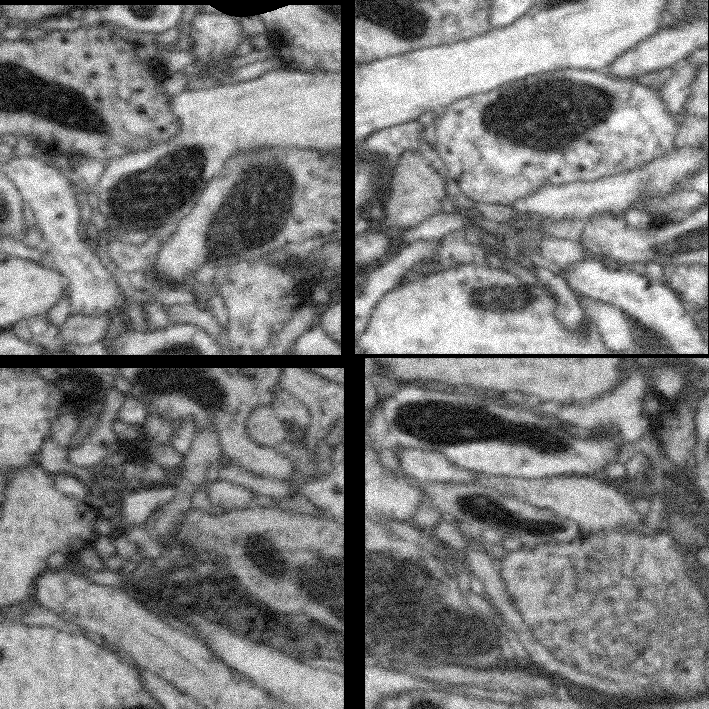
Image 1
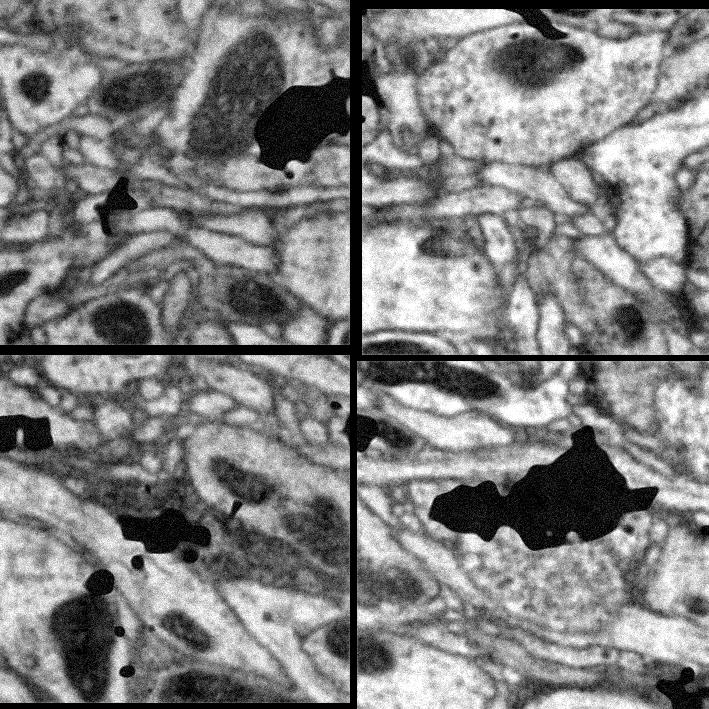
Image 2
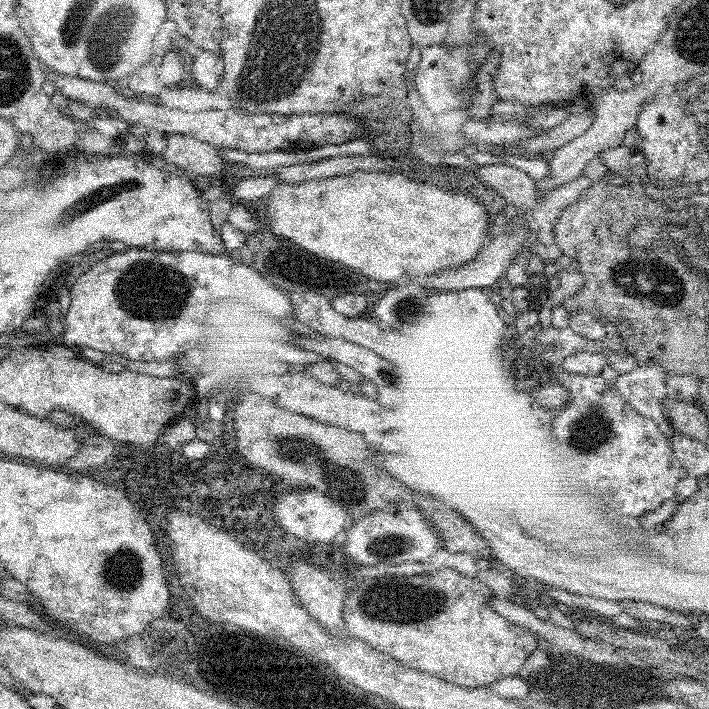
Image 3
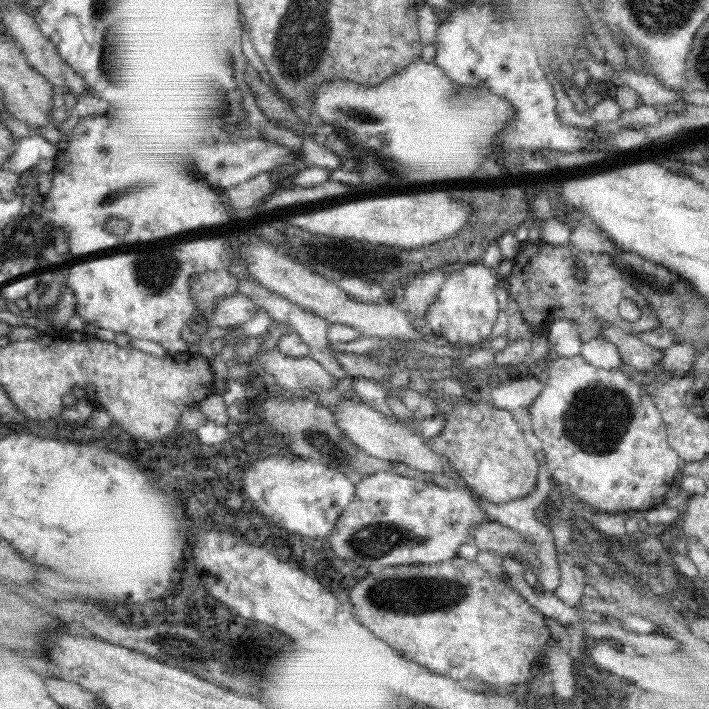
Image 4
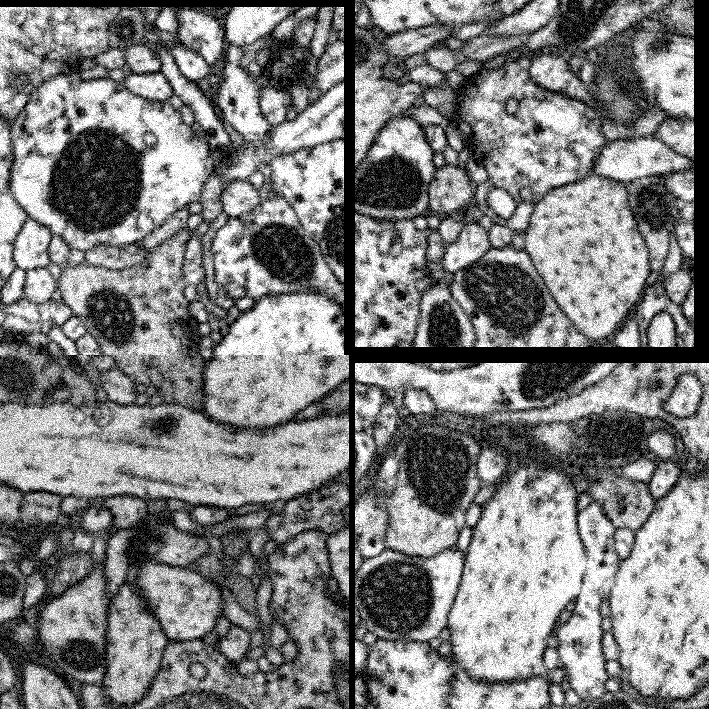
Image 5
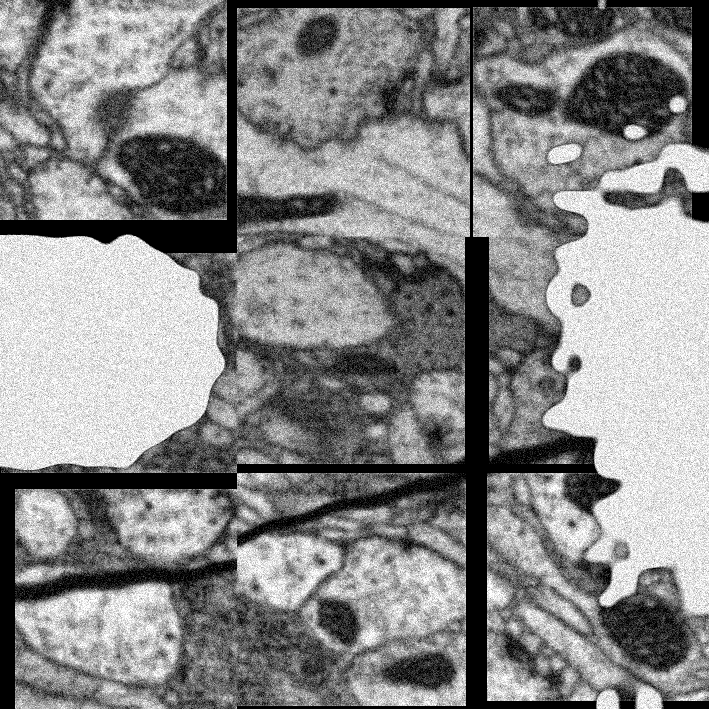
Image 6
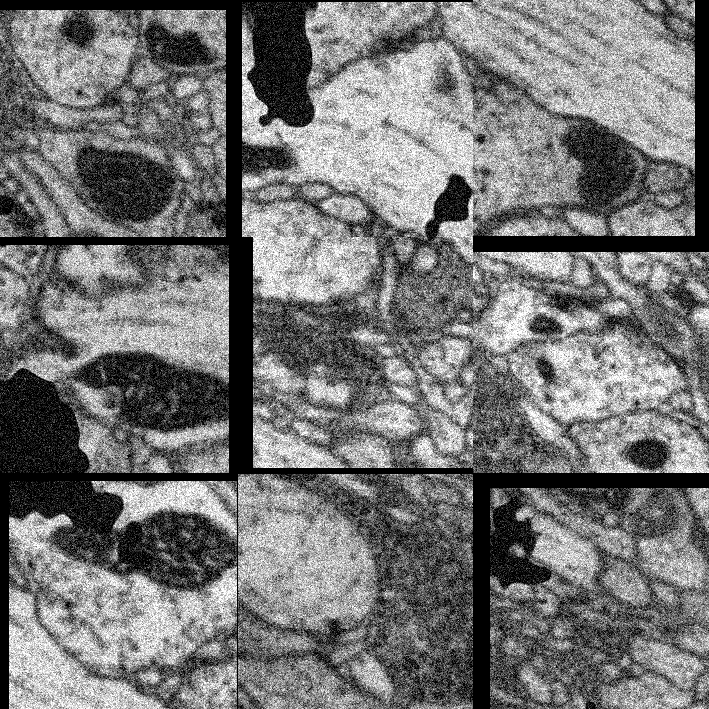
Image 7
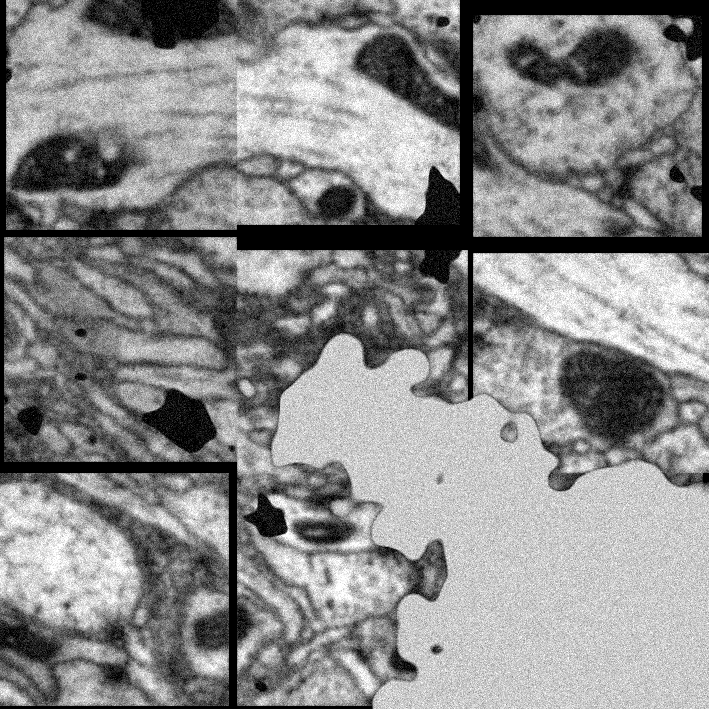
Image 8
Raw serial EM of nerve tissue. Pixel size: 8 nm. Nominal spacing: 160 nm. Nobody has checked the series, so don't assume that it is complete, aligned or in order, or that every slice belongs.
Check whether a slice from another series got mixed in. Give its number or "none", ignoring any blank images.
5

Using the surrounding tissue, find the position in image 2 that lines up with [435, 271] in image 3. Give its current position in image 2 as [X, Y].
[415, 323]

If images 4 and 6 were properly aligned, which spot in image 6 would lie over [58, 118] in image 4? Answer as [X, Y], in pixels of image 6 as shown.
[32, 175]

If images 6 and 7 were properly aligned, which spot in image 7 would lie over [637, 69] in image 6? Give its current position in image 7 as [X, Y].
[189, 522]

